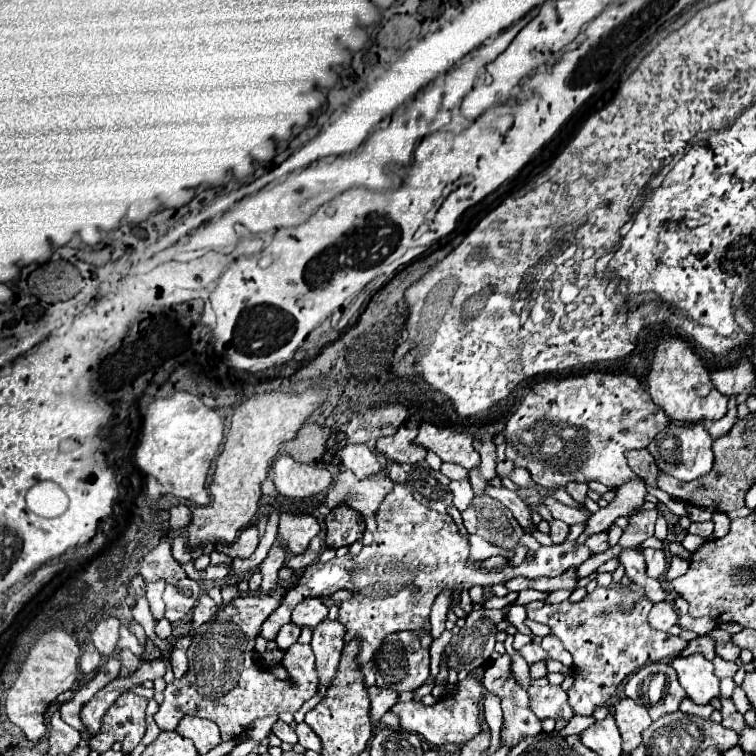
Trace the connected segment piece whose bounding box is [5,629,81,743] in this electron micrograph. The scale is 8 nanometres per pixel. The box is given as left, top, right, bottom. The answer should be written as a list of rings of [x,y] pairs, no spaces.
[[[51,629],[47,631],[35,647],[29,651],[17,681],[11,685],[5,707],[7,707],[7,717],[13,725],[21,727],[21,731],[27,735],[29,741],[37,743],[45,735],[45,711],[51,701],[57,699],[57,695],[69,691],[77,679],[77,659],[81,651],[77,643],[71,639],[69,633],[63,629]]]

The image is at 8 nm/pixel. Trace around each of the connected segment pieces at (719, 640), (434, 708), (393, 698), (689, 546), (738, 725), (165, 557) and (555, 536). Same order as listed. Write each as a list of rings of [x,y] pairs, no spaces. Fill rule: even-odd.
[[[713,629],[709,635],[715,639],[715,653],[717,653],[721,659],[725,659],[725,661],[735,661],[735,659],[739,657],[739,651],[741,651],[741,649],[729,643],[729,633],[727,633],[727,631],[723,631],[723,629]]]
[[[477,671],[477,673],[469,673],[463,681],[457,683],[457,689],[453,693],[443,695],[431,707],[409,701],[409,703],[397,703],[393,707],[393,711],[399,715],[401,727],[405,731],[421,735],[431,745],[447,745],[447,743],[463,745],[481,733],[481,699],[483,699],[483,695],[485,695],[483,675],[481,675],[481,671]]]
[[[367,687],[367,693],[369,693],[369,701],[371,701],[371,723],[373,725],[379,725],[381,717],[385,711],[389,711],[395,703],[397,703],[397,693],[395,691],[383,691],[379,687]]]
[[[687,534],[685,536],[685,538],[683,539],[683,541],[681,542],[681,544],[683,545],[683,547],[688,550],[691,553],[694,553],[695,551],[697,551],[697,549],[699,549],[699,547],[701,547],[704,543],[706,542],[706,540],[700,536],[697,535],[693,535],[693,534]]]
[[[721,697],[721,705],[723,705],[723,709],[721,709],[721,713],[723,713],[721,725],[723,725],[723,727],[729,727],[729,729],[733,729],[733,731],[737,731],[737,733],[741,735],[741,731],[743,731],[743,727],[745,727],[743,715],[735,709],[735,705],[733,705],[731,699],[723,699],[723,697]]]
[[[161,541],[143,561],[141,561],[141,575],[149,581],[163,579],[165,583],[175,585],[179,579],[185,577],[183,567],[173,559],[169,541]]]
[[[551,521],[549,523],[551,525],[551,539],[553,539],[553,543],[555,545],[559,545],[559,543],[563,543],[565,541],[565,537],[567,537],[567,533],[569,533],[569,525],[567,523],[561,523],[561,521]]]

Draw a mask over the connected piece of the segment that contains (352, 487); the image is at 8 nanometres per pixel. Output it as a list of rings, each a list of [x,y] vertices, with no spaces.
[[[343,471],[339,473],[337,481],[327,489],[325,505],[329,509],[337,505],[347,505],[359,511],[363,517],[369,517],[377,513],[377,507],[391,489],[393,489],[393,481],[387,475],[357,479],[351,471]]]

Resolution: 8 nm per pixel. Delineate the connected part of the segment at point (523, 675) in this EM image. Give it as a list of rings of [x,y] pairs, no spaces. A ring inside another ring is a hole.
[[[508,635],[504,641],[504,646],[506,652],[510,655],[511,658],[511,670],[516,681],[523,687],[527,688],[531,684],[531,676],[529,673],[529,665],[526,663],[524,658],[520,655],[519,652],[515,651],[513,648],[514,636]]]

